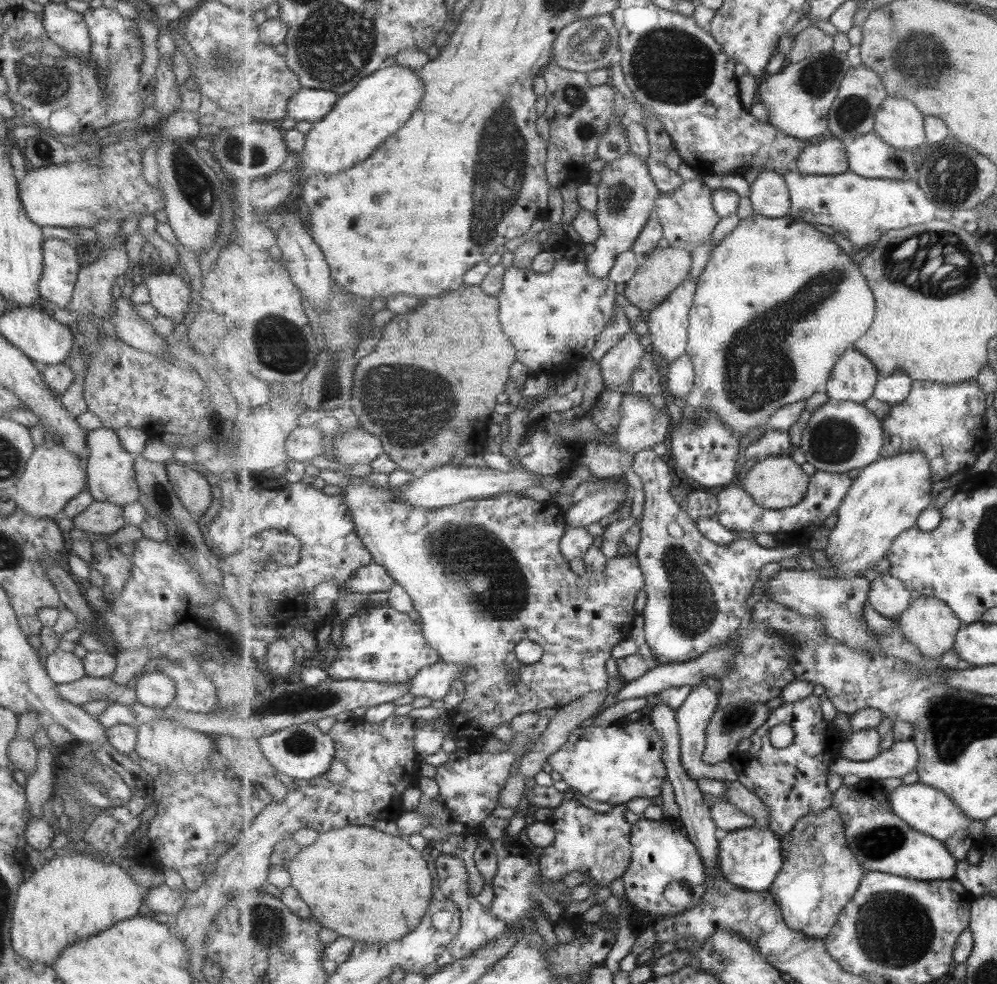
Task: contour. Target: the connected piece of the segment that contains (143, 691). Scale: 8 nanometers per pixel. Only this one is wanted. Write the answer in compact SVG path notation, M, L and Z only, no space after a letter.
M161 671L137 676L131 685L136 700L150 707L165 708L173 702L176 695L175 683Z

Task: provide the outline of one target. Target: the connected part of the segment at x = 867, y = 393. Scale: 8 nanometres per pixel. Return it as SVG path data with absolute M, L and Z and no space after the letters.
M854 347L845 351L824 388L830 399L861 404L874 398L881 376L877 367Z

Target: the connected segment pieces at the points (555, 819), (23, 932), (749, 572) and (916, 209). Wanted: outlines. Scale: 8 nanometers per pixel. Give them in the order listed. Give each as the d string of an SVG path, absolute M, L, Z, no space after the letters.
M571 796L561 806L547 813L548 821L556 830L556 839L544 848L540 856L542 878L545 882L561 884L570 872L587 873L600 887L609 887L611 882L622 879L629 870L633 852L632 824L627 822L627 806L615 805L610 811L597 813L587 807L582 799Z
M83 854L53 856L19 886L11 913L11 949L18 954L18 958L52 967L55 958L67 945L101 933L117 922L138 915L139 906L143 904L143 896L141 887L115 864L104 864L99 859L93 860Z
M643 450L634 456L632 467L642 478L646 492L646 505L641 518L642 540L636 552L641 570L645 575L644 591L647 602L643 609L644 632L655 658L655 664L684 663L698 659L714 647L721 647L741 628L744 618L751 613L749 598L753 586L759 582L761 568L771 562L781 562L799 554L811 555L811 551L801 545L766 548L757 544L753 537L739 538L728 545L710 541L701 532L695 519L676 500L676 492L671 489L673 474L666 457L653 450Z
M796 169L784 175L792 196L792 215L811 224L825 224L843 233L858 248L867 250L875 246L884 232L923 226L932 220L946 220L968 230L972 235L979 226L980 210L943 210L921 189L915 178L863 178L851 170L843 174L801 174Z

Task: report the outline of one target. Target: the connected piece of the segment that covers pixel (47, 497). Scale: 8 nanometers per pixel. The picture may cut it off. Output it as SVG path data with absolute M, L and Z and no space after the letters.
M44 433L43 444L34 446L25 468L9 491L17 508L33 518L52 518L60 516L60 510L86 486L84 464L75 454L65 450L53 435Z

